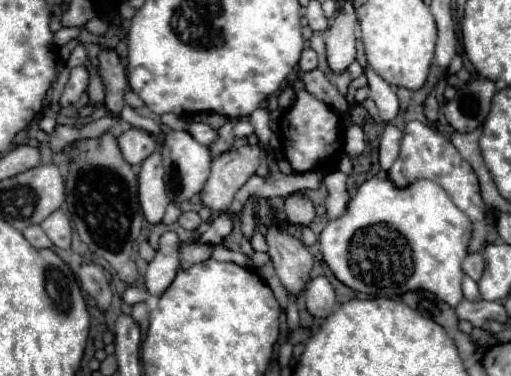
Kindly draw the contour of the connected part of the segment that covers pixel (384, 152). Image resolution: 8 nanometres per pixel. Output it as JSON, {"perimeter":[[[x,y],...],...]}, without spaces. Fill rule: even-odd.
{"perimeter":[[[386,125],[384,133],[380,137],[380,165],[382,169],[390,169],[392,163],[396,161],[400,153],[400,141],[402,141],[402,131],[396,129],[394,125]]]}

